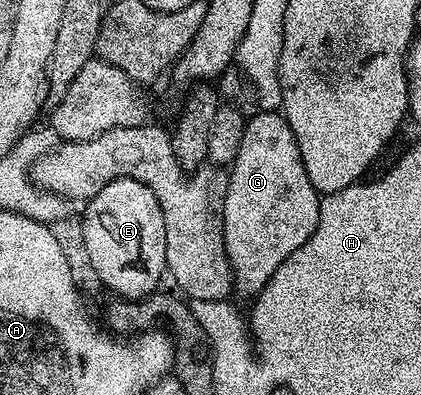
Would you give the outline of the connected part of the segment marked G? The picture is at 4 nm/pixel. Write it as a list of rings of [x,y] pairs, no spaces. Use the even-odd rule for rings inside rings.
[[[279,112],[249,116],[244,123],[242,147],[238,147],[238,155],[230,166],[224,200],[224,242],[237,294],[245,293],[248,299],[255,298],[266,287],[270,275],[274,275],[274,271],[278,271],[278,267],[282,267],[282,263],[286,263],[286,259],[314,235],[318,227],[320,198],[321,194],[310,183],[310,175],[306,175],[294,131],[290,131],[287,119]]]

